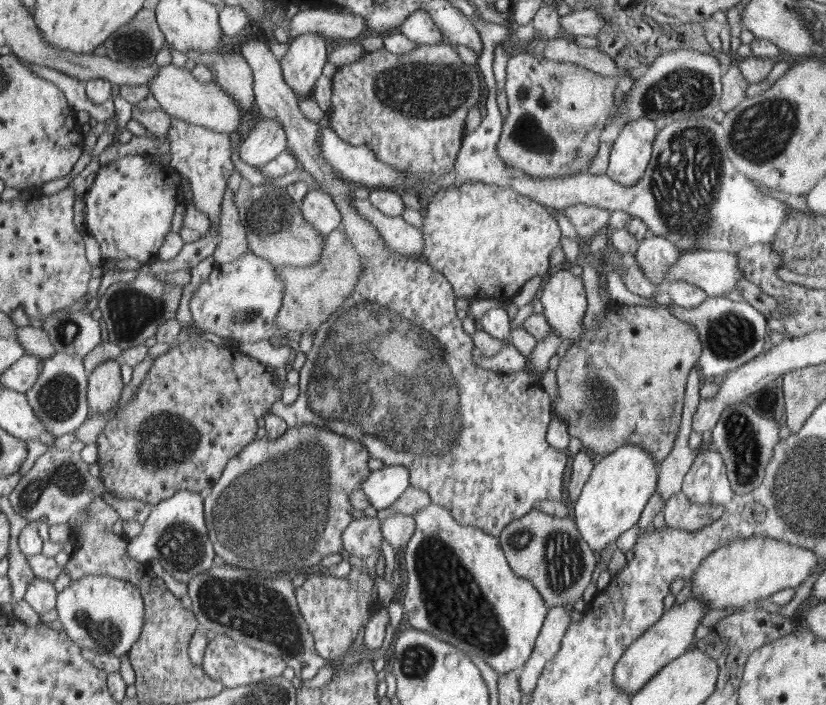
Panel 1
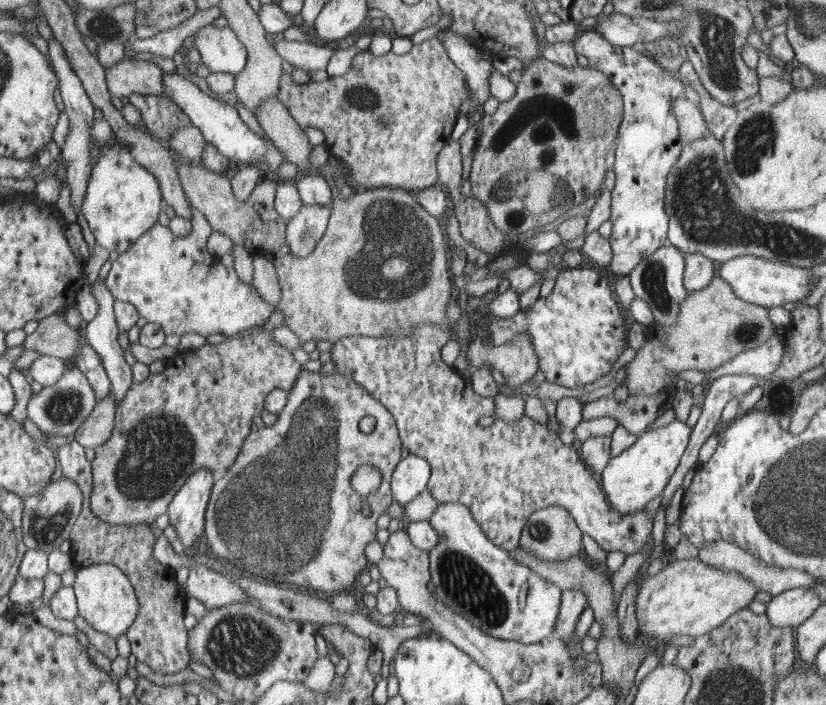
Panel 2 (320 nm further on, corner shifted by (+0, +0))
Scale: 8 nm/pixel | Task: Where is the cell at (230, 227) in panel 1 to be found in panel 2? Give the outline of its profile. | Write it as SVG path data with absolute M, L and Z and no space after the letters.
M257 255L253 257L253 267L253 286L268 304L272 304L276 308L280 302L282 291L274 262Z

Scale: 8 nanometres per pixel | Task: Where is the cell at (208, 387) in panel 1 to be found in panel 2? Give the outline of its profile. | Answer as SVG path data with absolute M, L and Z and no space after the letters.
M266 327L259 328L252 336L230 336L219 344L207 342L202 347L178 352L167 360L162 372L152 373L141 382L133 381L116 409L111 438L94 450L90 498L93 514L115 525L154 524L158 516L167 512L172 498L190 474L206 468L221 475L233 465L248 438L250 422L263 410L264 398L274 389L289 392L300 373L300 364L292 352L280 346L270 335L270 327Z

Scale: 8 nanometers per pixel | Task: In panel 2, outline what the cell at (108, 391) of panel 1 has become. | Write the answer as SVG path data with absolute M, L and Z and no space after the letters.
M111 394L96 404L86 421L76 430L75 440L84 448L96 449L111 438L118 403Z

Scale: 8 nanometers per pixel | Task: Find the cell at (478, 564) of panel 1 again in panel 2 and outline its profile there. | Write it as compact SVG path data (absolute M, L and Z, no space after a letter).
M458 502L439 504L428 521L439 536L437 546L427 552L430 560L428 570L434 583L432 594L435 594L438 600L494 638L540 643L543 638L554 634L564 590L551 583L549 578L537 575L527 567L516 563L510 551L492 544L474 520L470 508Z

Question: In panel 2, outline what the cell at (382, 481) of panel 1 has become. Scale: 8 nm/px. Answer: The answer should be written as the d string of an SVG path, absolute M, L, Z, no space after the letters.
M410 454L402 459L391 478L391 492L395 502L404 506L415 501L427 490L431 478L431 464L420 456Z

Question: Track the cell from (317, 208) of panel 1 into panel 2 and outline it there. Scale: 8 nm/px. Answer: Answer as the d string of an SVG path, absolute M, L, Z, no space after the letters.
M330 205L303 206L298 214L287 222L285 239L290 254L304 258L317 247L328 227L330 213Z

